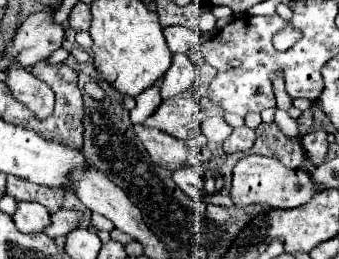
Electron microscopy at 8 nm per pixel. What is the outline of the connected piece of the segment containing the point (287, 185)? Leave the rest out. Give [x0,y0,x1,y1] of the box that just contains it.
[232,156,318,208]

